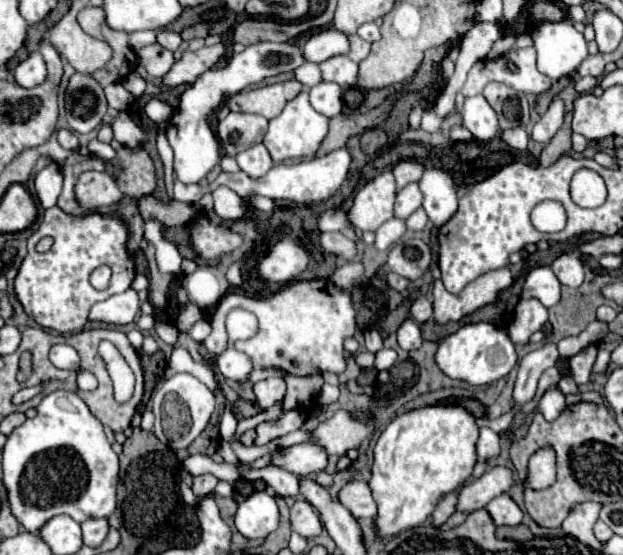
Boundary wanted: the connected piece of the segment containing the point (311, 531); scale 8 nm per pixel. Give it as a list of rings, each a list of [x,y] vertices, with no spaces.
[[[295,501],[295,505],[289,509],[289,519],[291,529],[303,537],[317,537],[323,529],[317,511],[307,501]]]

